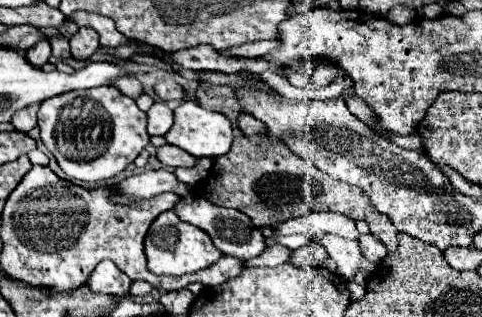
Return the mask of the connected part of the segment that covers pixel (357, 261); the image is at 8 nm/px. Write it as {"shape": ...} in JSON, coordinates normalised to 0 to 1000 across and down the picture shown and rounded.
{"shape":[[[691,735],[691,741],[670,741],[666,773],[695,817],[699,861],[712,880],[728,880],[728,868],[741,861],[745,849],[774,855],[774,836],[753,817],[741,760],[728,760],[728,754],[716,754],[716,748],[703,748]]]}

